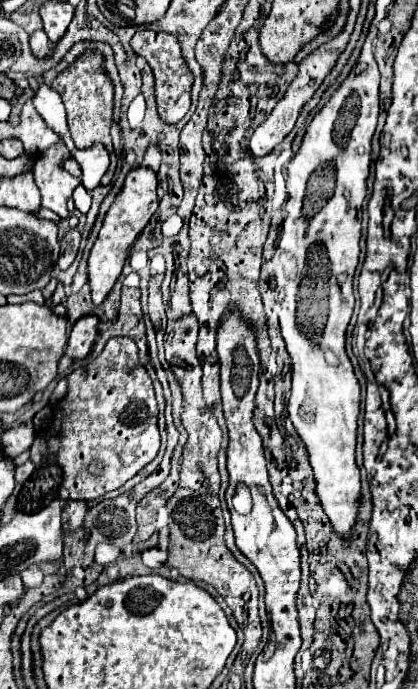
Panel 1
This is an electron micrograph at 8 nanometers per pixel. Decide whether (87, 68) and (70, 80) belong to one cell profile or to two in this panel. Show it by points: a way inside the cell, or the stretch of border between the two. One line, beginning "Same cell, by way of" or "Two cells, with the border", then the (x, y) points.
Same cell, by way of (80, 69)

